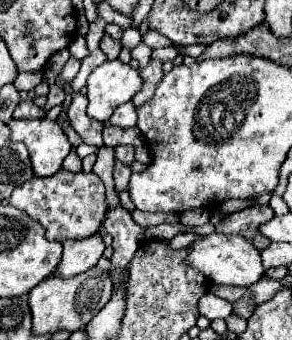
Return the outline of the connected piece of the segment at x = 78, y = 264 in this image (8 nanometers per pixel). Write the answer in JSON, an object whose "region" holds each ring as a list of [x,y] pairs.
{"region":[[[99,233],[85,241],[63,241],[63,259],[55,267],[53,277],[69,279],[69,277],[75,277],[77,273],[91,269],[101,259],[103,249],[105,245]]]}

